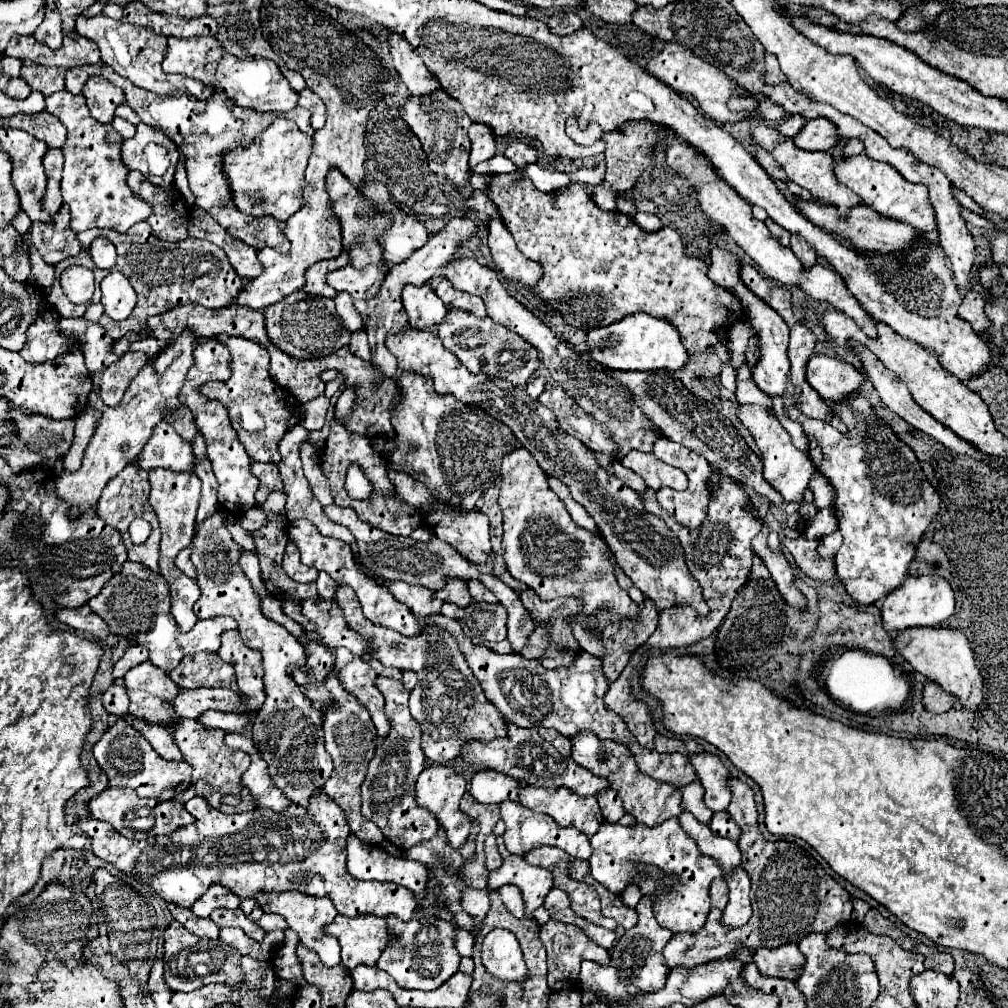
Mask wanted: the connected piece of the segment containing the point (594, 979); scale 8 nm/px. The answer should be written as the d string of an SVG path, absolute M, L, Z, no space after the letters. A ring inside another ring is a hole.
M648 896L640 900L636 912L638 912L638 924L626 930L624 936L616 942L608 966L600 966L590 960L582 962L578 986L586 986L586 990L598 990L598 994L606 994L610 1002L622 1002L622 998L630 998L634 994L650 994L650 990L660 990L662 984L666 984L666 974L670 972L670 968L666 968L662 948L666 946L666 942L670 942L674 934L670 934L670 930L662 928L656 922L652 900Z

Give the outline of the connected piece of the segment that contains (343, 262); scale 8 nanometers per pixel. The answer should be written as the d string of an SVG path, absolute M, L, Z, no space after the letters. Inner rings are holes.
M340 254L338 258L334 260L322 260L322 262L316 262L314 266L308 268L306 272L306 286L304 290L308 294L322 294L322 296L328 296L328 298L334 298L338 294L338 290L334 290L328 282L326 282L326 274L330 270L338 270L342 266L348 266L350 264L350 256L348 254Z

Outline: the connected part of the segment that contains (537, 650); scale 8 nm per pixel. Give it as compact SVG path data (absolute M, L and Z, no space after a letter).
M538 626L532 634L530 634L530 652L524 652L520 656L524 658L534 658L538 660L542 654L544 654L544 648L548 644L548 628L546 626Z

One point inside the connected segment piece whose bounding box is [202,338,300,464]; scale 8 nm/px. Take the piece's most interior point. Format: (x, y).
(261, 412)

